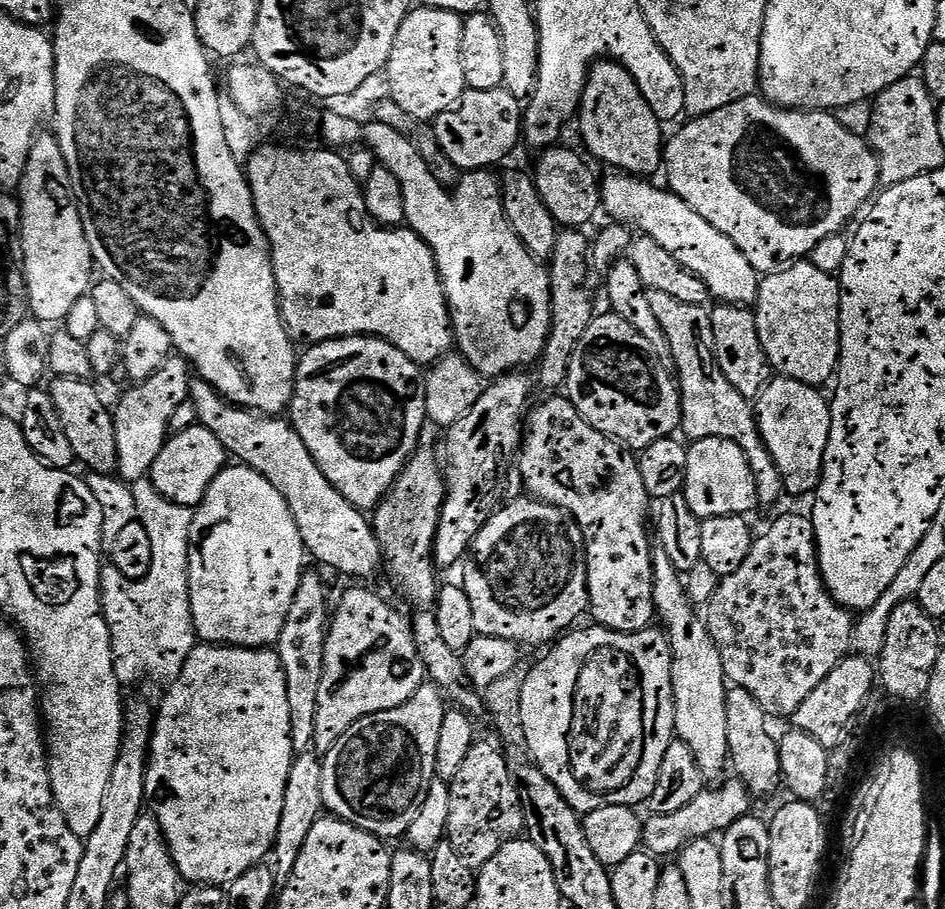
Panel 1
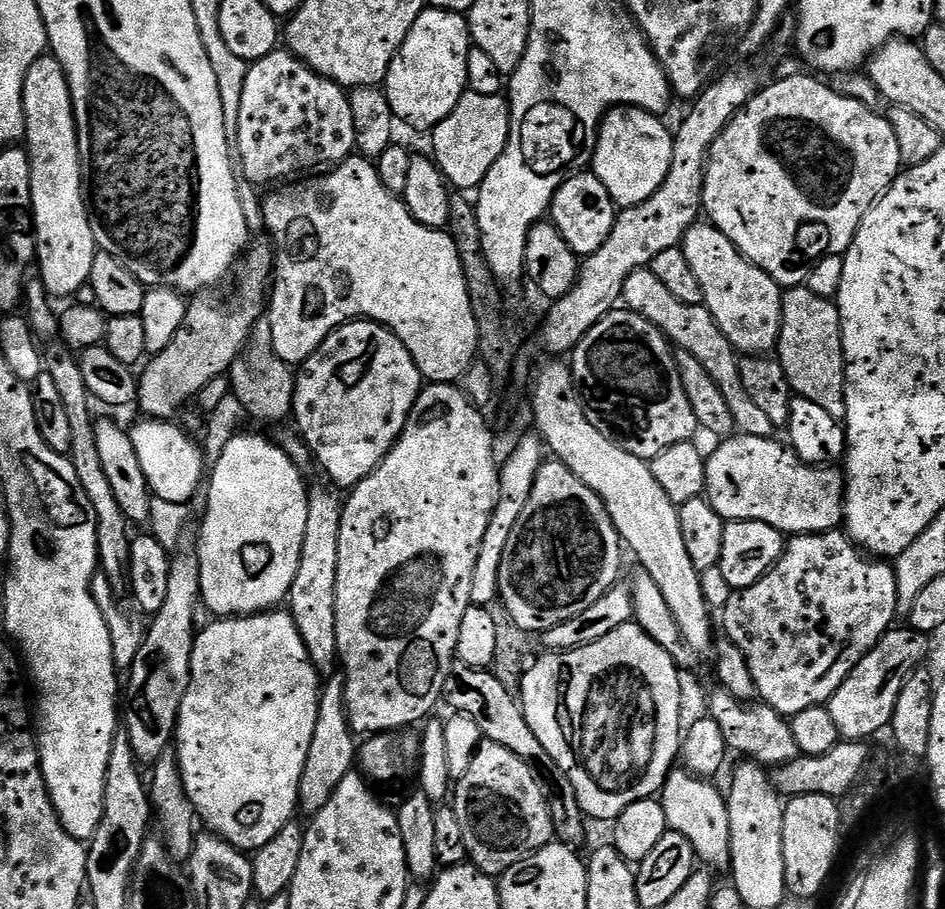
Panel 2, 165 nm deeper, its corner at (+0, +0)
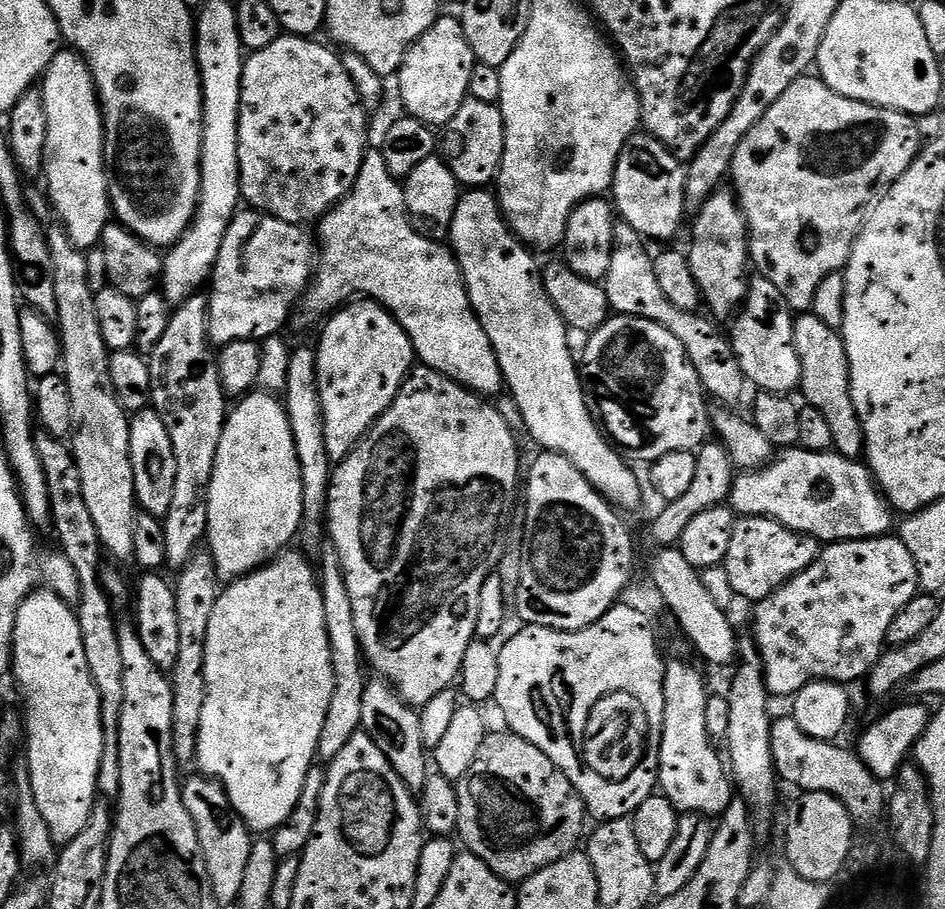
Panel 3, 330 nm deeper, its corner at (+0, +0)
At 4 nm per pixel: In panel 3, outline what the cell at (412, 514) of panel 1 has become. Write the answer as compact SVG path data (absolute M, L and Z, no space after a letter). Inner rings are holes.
M420 366L405 380L403 386L400 388L400 395L392 403L392 407L387 408L381 414L379 420L376 421L376 425L357 444L356 449L346 459L339 461L331 473L331 484L328 488L326 532L328 536L332 535L332 540L330 540L331 547L335 548L338 558L342 562L342 570L346 578L346 590L350 590L350 602L354 610L354 625L357 626L357 636L360 639L360 645L364 651L364 659L370 665L371 671L373 668L376 671L373 673L379 674L383 679L387 680L399 692L401 698L410 705L422 706L426 702L430 702L430 698L434 698L434 694L442 694L442 690L452 688L457 683L460 667L466 658L466 650L471 646L472 641L477 639L476 627L478 626L478 612L482 606L482 588L484 583L487 582L488 577L497 571L500 560L504 557L504 552L508 546L509 532L512 528L512 518L518 512L518 493L522 488L522 468L520 472L520 448L516 445L516 439L518 439L517 433L506 424L506 419L502 418L502 414L496 409L495 403L481 398L477 393L469 392L464 385L456 383L449 376L435 372L433 368Z

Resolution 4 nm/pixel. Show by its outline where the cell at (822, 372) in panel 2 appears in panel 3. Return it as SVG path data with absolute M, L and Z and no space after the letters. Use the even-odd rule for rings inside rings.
M811 314L797 315L795 321L794 340L802 366L799 391L808 399L805 400L807 407L822 410L822 416L830 422L834 433L832 448L848 460L859 461L864 456L864 426L852 397L844 337L837 329L826 326L822 318Z

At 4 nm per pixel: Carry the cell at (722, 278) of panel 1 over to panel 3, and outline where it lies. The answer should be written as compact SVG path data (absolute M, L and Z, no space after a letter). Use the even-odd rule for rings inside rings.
M757 275L748 285L748 297L735 320L730 339L734 354L744 371L745 381L760 392L795 393L800 386L802 366L794 340L794 313L786 298L782 298L782 290L778 290L778 286L774 286L774 282L765 276Z

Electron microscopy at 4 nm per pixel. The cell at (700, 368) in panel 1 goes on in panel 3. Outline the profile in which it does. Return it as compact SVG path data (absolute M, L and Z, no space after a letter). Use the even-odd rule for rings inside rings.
M617 223L614 234L615 250L610 258L610 270L602 281L604 292L612 307L612 312L621 316L637 316L655 324L661 324L674 338L682 342L694 370L698 370L698 378L702 382L704 391L713 401L721 400L721 405L732 406L735 400L744 396L746 381L744 371L732 349L732 341L727 335L720 336L720 332L711 324L713 321L700 312L678 310L666 294L662 294L658 286L658 277L654 274L654 256L644 249L645 237L640 236L634 226Z

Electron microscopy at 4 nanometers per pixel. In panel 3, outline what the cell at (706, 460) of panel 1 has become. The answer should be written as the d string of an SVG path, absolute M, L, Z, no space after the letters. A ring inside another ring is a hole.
M803 446L783 449L764 467L737 475L732 481L730 507L741 517L769 516L821 542L869 540L893 531L893 509L871 471L835 450L812 452Z

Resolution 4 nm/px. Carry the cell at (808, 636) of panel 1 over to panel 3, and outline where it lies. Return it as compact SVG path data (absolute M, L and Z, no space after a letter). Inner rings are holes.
M889 534L875 536L869 540L838 540L825 543L821 547L820 557L809 568L802 574L798 574L793 580L787 580L773 596L761 600L755 605L756 636L754 635L754 643L759 648L764 661L764 681L768 686L769 693L773 697L788 696L787 698L792 698L797 692L801 692L807 684L813 684L815 680L829 680L845 686L852 686L855 680L863 681L873 666L879 662L882 649L888 644L890 622L894 622L894 618L898 618L898 610L902 610L902 606L906 606L906 602L914 599L920 591L918 566L915 565L913 555L906 548L905 542L900 540L899 535Z

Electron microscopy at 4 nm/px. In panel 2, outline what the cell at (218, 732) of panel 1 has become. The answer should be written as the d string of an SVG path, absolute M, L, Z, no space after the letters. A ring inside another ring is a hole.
M269 610L267 612L258 612L254 616L238 616L235 618L216 618L211 621L213 624L209 628L201 627L196 637L196 643L192 645L192 661L190 662L190 674L188 675L188 688L184 692L182 698L182 706L180 707L180 713L176 719L176 735L174 737L174 751L176 758L180 762L180 773L182 774L182 782L184 783L184 789L188 795L188 801L192 803L192 809L196 811L199 823L204 824L209 833L215 834L224 843L232 845L233 848L239 848L241 852L245 854L255 854L262 846L266 846L266 842L270 842L270 838L274 838L274 834L278 834L278 830L282 830L282 826L293 823L294 817L297 815L299 802L299 783L302 779L303 766L306 764L306 758L310 749L310 742L314 735L314 728L318 721L319 702L321 696L320 680L318 682L316 676L318 676L316 669L312 665L312 659L310 654L306 650L306 646L302 642L302 636L298 634L298 626L292 621L291 611L288 610Z

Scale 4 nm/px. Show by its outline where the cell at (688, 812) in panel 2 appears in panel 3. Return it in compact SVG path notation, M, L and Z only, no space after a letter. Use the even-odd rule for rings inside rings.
M676 660L673 662L673 664L671 661L671 663L669 663L667 667L665 667L664 669L664 729L662 730L662 746L660 747L660 778L658 781L658 788L659 788L659 791L663 793L663 795L667 796L669 802L671 802L671 804L674 807L676 807L677 812L681 814L699 814L701 816L706 816L709 818L716 818L716 817L719 817L721 812L725 812L725 810L728 809L728 807L730 806L730 802L734 798L734 784L733 784L733 781L730 779L730 772L729 772L729 769L726 767L725 761L722 759L722 756L721 756L722 761L720 761L720 756L718 753L716 753L717 745L714 743L711 734L709 734L708 731L706 730L706 704L708 702L709 695L710 695L710 689L708 689L706 685L704 685L704 676L702 673L699 672L698 669L695 668L694 665L683 664L682 661Z

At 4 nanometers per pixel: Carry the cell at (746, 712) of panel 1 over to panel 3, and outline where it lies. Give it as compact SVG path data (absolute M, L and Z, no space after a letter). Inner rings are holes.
M677 547L659 549L650 566L650 574L666 607L680 623L684 636L712 664L731 665L738 656L738 635L728 621L729 613L714 602L710 590L702 582L699 569L690 566Z

